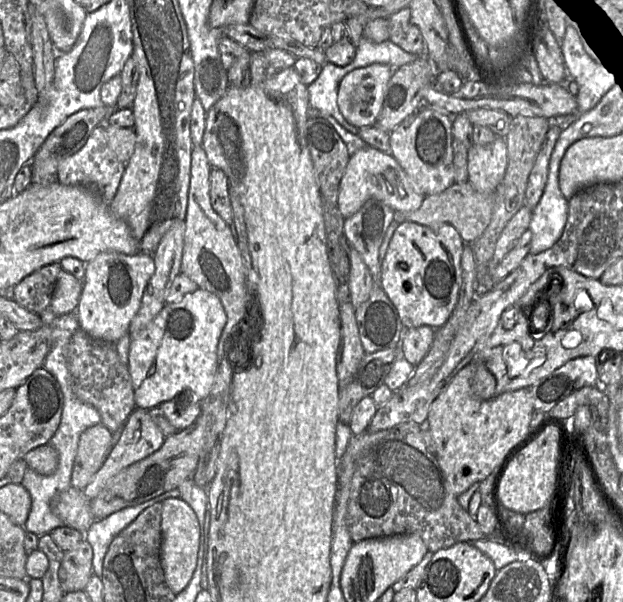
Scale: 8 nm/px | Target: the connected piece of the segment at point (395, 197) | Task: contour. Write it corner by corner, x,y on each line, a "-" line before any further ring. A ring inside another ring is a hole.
366,146
350,156
340,181
337,206
344,219
354,215
369,198
383,201
395,212
412,212
421,206
425,196
413,184
391,153

